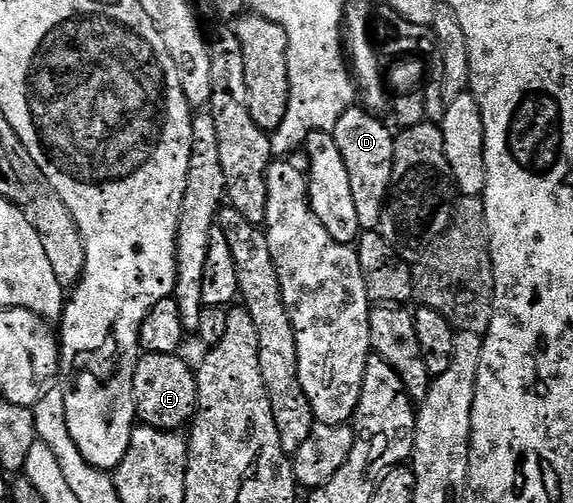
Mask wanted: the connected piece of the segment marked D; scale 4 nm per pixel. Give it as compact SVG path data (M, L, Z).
M352 107L343 112L341 119L337 119L337 127L333 131L337 151L341 151L341 159L345 159L345 171L349 171L349 188L353 190L357 223L363 231L378 230L383 204L391 191L395 133L392 126L387 126L379 117L382 116L366 107Z

